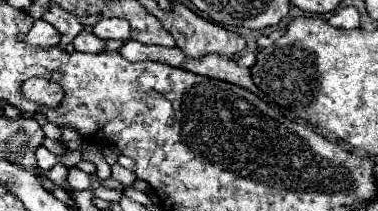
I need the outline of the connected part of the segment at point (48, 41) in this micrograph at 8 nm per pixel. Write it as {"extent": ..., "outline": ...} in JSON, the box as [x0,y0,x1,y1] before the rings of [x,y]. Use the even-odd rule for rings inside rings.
{"extent":[23,20,61,48],"outline":[[[35,20],[29,34],[25,34],[23,38],[27,44],[41,46],[41,48],[51,48],[61,42],[61,34],[57,32],[57,28],[53,28],[51,24],[47,24],[43,20]]]}

